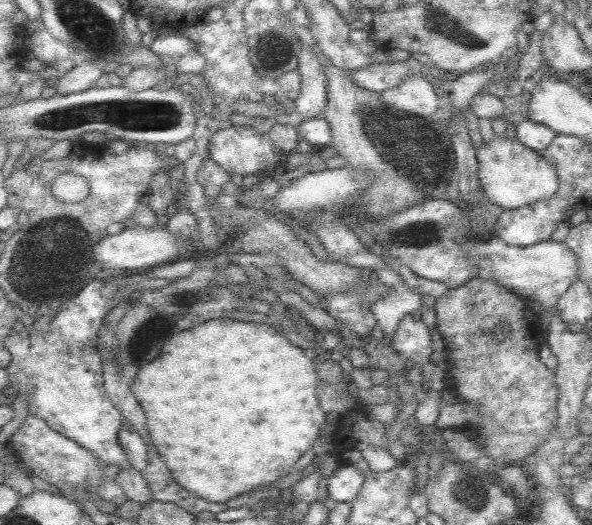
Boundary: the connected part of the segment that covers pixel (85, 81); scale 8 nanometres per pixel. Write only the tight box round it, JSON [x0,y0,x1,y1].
[55,61,104,95]

